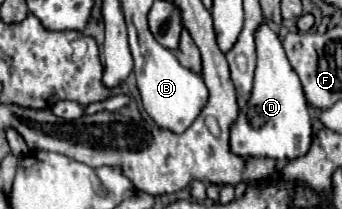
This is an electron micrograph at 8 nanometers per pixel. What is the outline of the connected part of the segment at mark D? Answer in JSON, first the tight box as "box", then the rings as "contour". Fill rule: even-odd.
{"box":[230,21,312,163],"contour":[[[262,21],[254,33],[256,39],[256,75],[248,105],[230,127],[230,151],[238,157],[268,157],[278,163],[302,157],[312,143],[310,107],[300,89],[292,65],[286,59],[280,37]]]}

